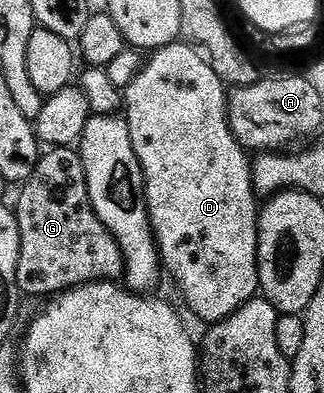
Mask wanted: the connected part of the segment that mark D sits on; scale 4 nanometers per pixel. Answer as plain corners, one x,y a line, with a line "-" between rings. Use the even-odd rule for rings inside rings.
177,40
161,50
151,51
150,57
143,63
136,78
122,94
122,110
128,120
130,128
130,140
134,144
134,152
138,156
138,164
144,173
144,203
148,205
148,219
152,225
152,234
156,237
156,248
160,253
161,267
170,277
176,281
188,310
196,318
201,318
207,324
215,324
226,320
238,308
242,308
252,298
257,297
260,289
260,273
258,272
258,224
260,223
260,211
258,209
257,191
252,185
252,162
249,151
241,146
238,139
232,134
228,123
228,95
226,84
214,72
214,68
208,63
207,58
194,46
189,46
183,40

